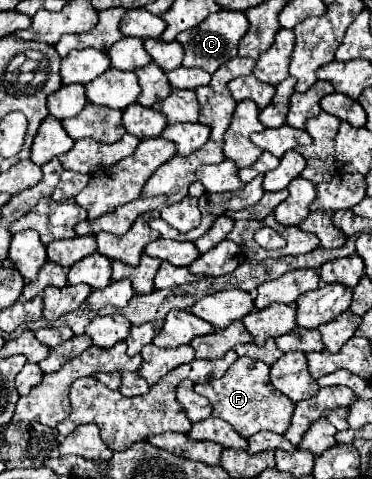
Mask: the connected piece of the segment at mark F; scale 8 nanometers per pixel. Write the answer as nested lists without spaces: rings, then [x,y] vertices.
[[[238,358],[222,378],[210,380],[206,384],[196,384],[194,390],[210,400],[214,408],[212,416],[226,420],[242,438],[250,438],[262,430],[284,434],[290,426],[294,402],[274,388],[274,384],[270,382],[270,366],[264,362]]]

